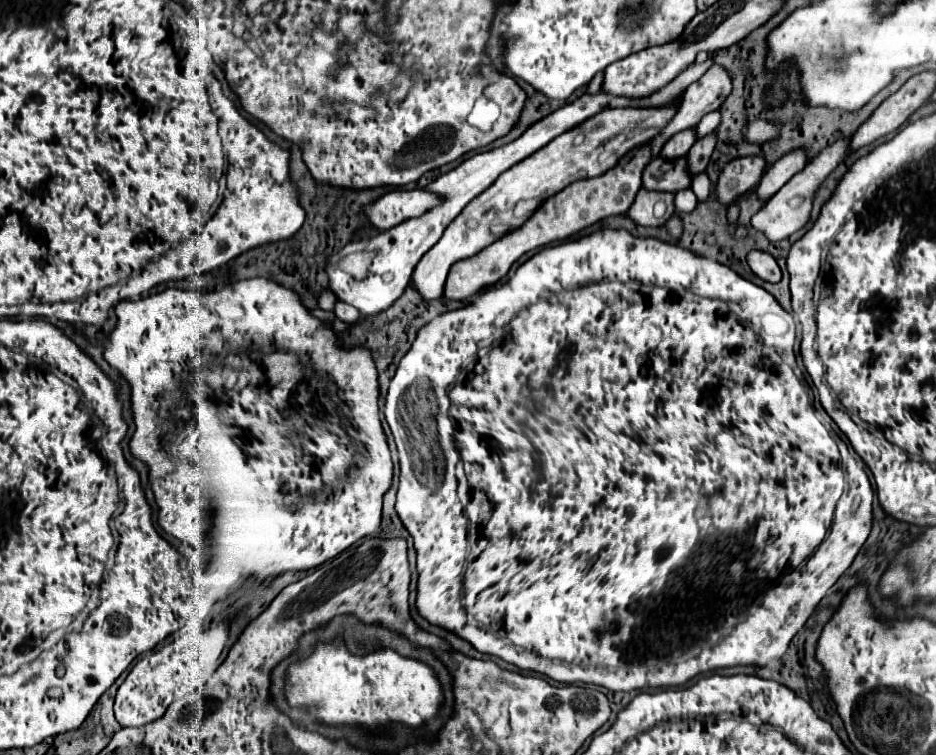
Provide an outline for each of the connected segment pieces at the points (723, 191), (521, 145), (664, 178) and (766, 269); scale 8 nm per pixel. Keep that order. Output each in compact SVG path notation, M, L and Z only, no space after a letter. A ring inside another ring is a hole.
M738 157L724 165L714 193L720 203L730 205L738 195L744 195L750 191L764 173L764 159L762 157Z
M708 59L706 63L702 65L690 65L690 69L686 69L684 73L680 73L674 81L670 81L670 85L662 87L658 93L652 93L650 97L644 97L642 101L632 101L628 97L614 97L614 95L606 95L606 93L596 93L596 95L582 95L578 97L576 101L560 107L558 111L550 113L548 117L536 121L534 125L530 125L516 141L504 145L504 147L498 147L498 149L492 149L492 151L484 151L484 153L478 153L466 161L462 161L456 169L440 175L436 181L432 181L426 191L438 195L440 203L432 209L428 209L422 217L414 217L414 219L406 219L402 221L400 225L396 225L394 229L386 229L386 231L380 231L378 235L374 237L368 237L368 239L354 239L350 241L346 247L342 247L340 251L336 251L334 255L328 257L328 265L326 265L326 273L328 273L328 285L330 289L334 291L334 295L356 307L360 311L360 317L372 317L372 315L378 315L382 311L386 311L402 293L404 289L408 287L410 283L410 273L414 271L414 265L418 265L418 261L422 259L422 255L442 237L444 229L452 223L454 217L460 215L460 211L476 197L480 195L482 191L486 191L496 179L500 173L504 173L506 169L510 169L512 165L520 163L522 159L526 159L528 155L532 155L534 151L538 151L540 147L544 147L546 143L550 143L554 137L570 131L572 127L580 125L582 121L594 117L596 113L604 111L604 109L612 109L612 107L666 107L668 103L672 103L676 99L676 95L680 95L684 91L686 85L698 81L708 69L710 69L712 61ZM352 253L364 253L370 257L370 263L366 267L366 273L362 279L354 279L350 273L346 273L344 269L340 269L338 265L334 265L336 261L340 261L342 257L348 257Z
M656 157L650 161L642 173L642 187L648 191L670 191L676 193L680 189L690 187L690 177L686 173L686 159L666 161Z
M754 249L754 251L748 253L746 261L748 261L750 269L752 269L760 279L770 281L770 283L778 283L778 281L780 281L780 277L782 277L782 275L780 275L780 267L778 267L776 259L774 259L770 253Z

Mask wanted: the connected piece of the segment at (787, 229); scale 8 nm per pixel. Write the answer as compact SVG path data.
M836 141L834 145L826 147L818 157L814 157L812 163L808 163L800 173L794 175L794 179L790 179L754 217L752 217L752 227L760 233L764 233L768 237L768 241L784 241L788 239L792 233L800 231L802 227L806 227L810 213L812 213L812 203L814 197L818 193L818 189L822 187L824 179L838 167L840 161L844 161L846 151L848 151L848 141Z

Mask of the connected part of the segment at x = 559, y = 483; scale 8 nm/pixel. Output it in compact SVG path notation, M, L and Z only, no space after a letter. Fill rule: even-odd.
M620 229L620 231L596 231L588 237L582 237L578 241L568 241L568 243L560 243L556 247L546 247L542 251L538 251L532 259L528 259L524 265L520 265L516 269L516 273L506 281L503 285L497 287L486 287L478 293L478 297L456 311L448 311L444 315L438 315L436 319L432 319L430 323L426 323L410 351L402 357L398 369L396 369L394 379L389 383L388 392L385 399L384 415L391 429L396 445L398 445L398 453L400 453L400 485L398 485L398 493L396 493L396 511L398 517L402 519L402 523L406 523L410 535L414 537L414 547L418 553L418 597L416 597L416 607L420 611L422 617L426 617L430 623L440 625L444 629L454 631L456 635L460 635L462 639L470 641L480 653L490 653L496 655L508 663L514 663L520 669L530 669L542 675L552 677L554 681L562 681L562 683L576 683L576 681L584 681L584 683L594 683L594 685L602 685L606 689L612 691L632 691L632 689L644 689L644 687L672 687L672 685L684 685L688 683L692 677L706 673L706 671L714 671L714 669L722 669L722 667L734 667L734 665L758 665L764 667L772 661L782 659L782 655L788 649L788 643L792 641L792 637L798 633L798 629L806 623L806 619L812 615L814 607L820 603L820 599L826 595L826 591L836 583L836 579L850 567L850 563L854 561L856 553L860 551L860 547L864 545L864 541L868 539L870 533L870 523L872 523L872 499L874 499L874 489L870 485L868 473L866 469L860 465L858 455L850 449L850 445L846 441L842 441L840 437L833 431L830 423L832 419L825 412L817 412L813 405L813 393L807 384L800 380L795 375L794 367L798 367L796 363L794 347L796 330L795 322L792 315L784 310L777 300L761 287L756 287L754 283L742 279L740 275L736 275L730 267L720 265L718 261L706 259L706 257L698 257L678 245L672 243L664 243L652 237L634 237L628 231ZM413 419L436 419L437 430L432 433L430 429L426 431L426 427L422 427L422 433L412 433L410 429L410 421ZM518 443L530 443L526 447L518 447ZM416 447L416 455L410 455L410 449ZM458 450L464 461L464 469L468 475L468 483L470 483L470 503L468 503L468 517L464 513L462 503L458 501L456 495L456 469L454 467L460 462ZM466 525L468 525L468 533L470 533L470 547L472 547L472 561L467 563L466 545L468 545L468 537L466 537ZM678 565L686 565L690 567L690 575L692 575L692 585L682 585L678 583L680 579L674 579L674 585L668 585L668 579L672 579L672 575L676 575L676 567ZM472 615L476 619L478 625L468 623L468 617Z

